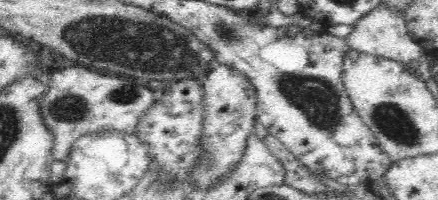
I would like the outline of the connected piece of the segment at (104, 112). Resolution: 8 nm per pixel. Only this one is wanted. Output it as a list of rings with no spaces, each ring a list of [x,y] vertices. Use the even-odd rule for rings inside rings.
[[[84,66],[48,73],[45,83],[48,89],[39,101],[39,112],[43,124],[54,136],[52,160],[67,161],[75,140],[89,133],[115,130],[135,134],[138,118],[155,102],[154,91],[147,88],[146,83],[120,76],[113,78]]]

